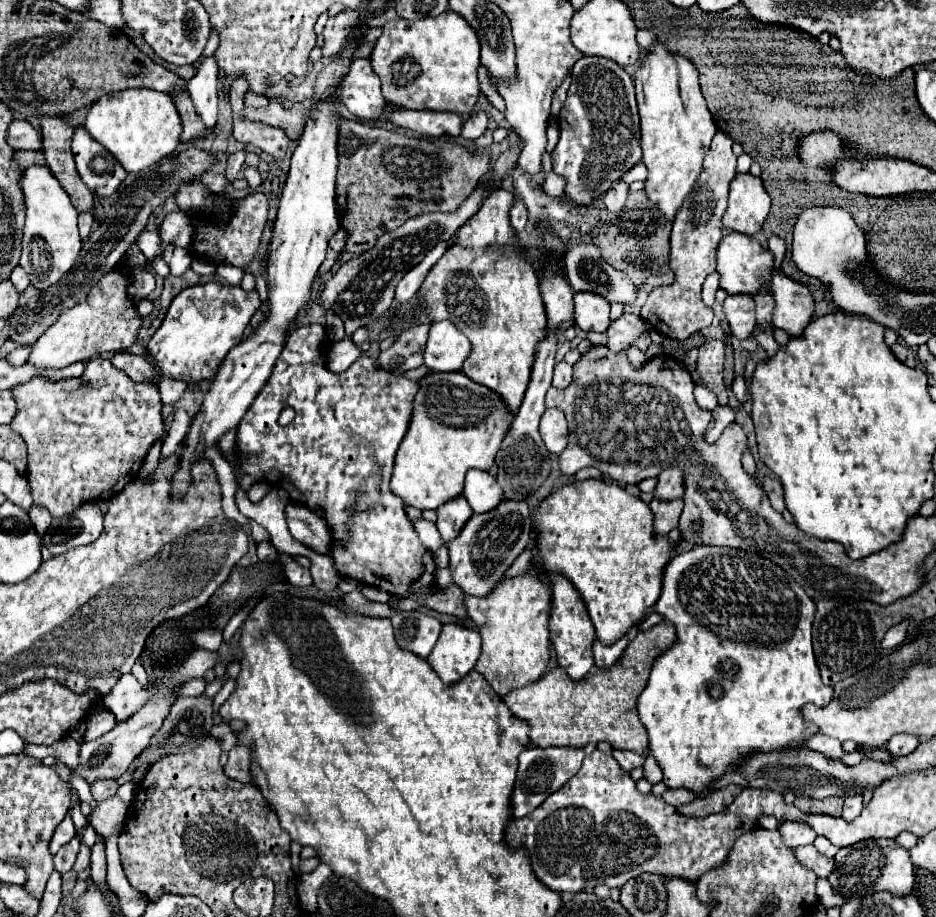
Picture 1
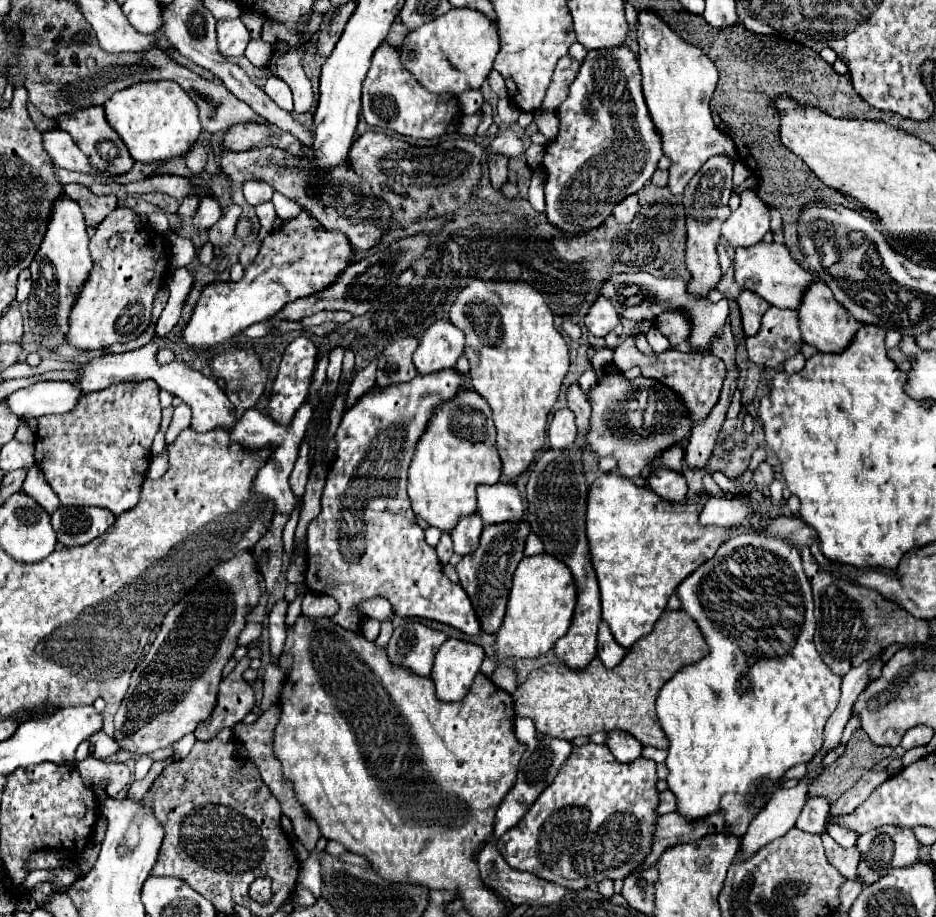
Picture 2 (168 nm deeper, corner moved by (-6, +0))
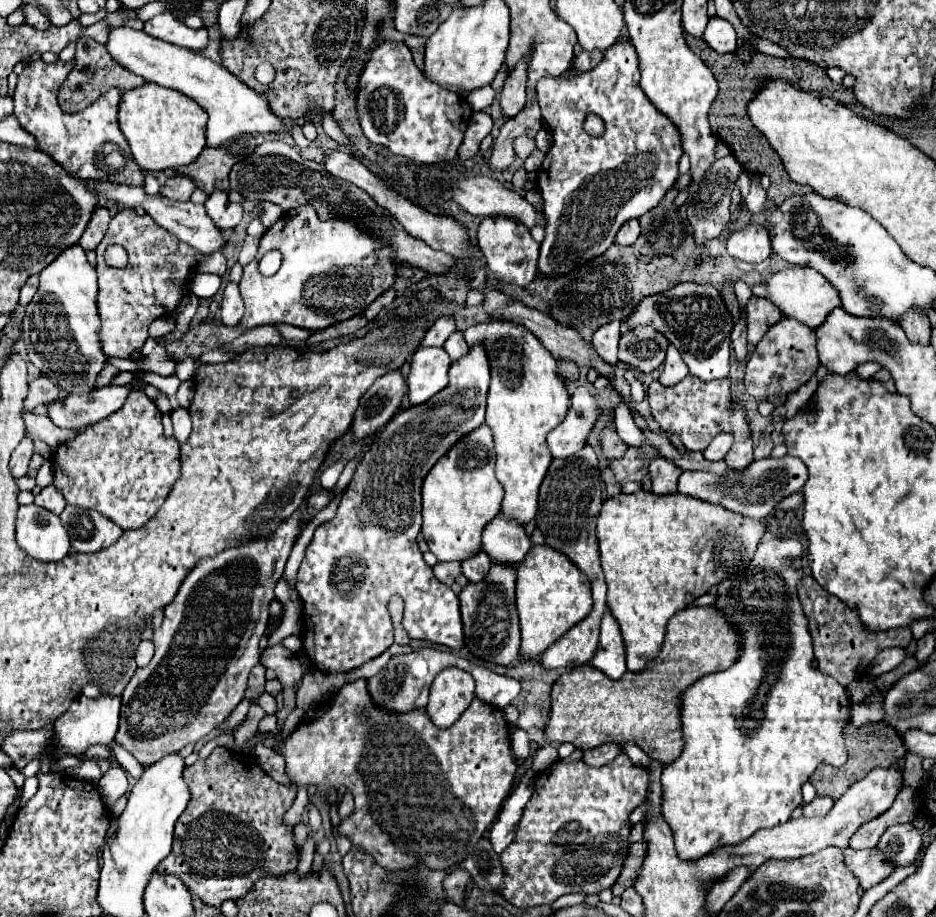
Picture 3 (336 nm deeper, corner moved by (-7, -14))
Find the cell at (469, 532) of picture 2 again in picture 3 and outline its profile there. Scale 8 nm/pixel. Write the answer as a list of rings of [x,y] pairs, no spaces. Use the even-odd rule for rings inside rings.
[[[479,550],[479,554],[473,554],[471,558],[461,562],[461,572],[467,576],[469,582],[479,582],[487,574],[491,566],[491,560],[487,558],[485,550]]]

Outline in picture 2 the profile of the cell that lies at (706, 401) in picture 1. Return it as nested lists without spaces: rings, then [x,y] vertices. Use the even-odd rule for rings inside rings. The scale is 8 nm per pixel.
[[[672,350],[672,352],[654,354],[646,362],[648,364],[644,364],[640,368],[642,376],[654,378],[660,384],[664,384],[666,388],[674,390],[676,396],[686,404],[686,412],[688,412],[690,420],[700,422],[700,420],[704,420],[710,414],[714,404],[718,402],[718,396],[720,396],[720,390],[722,390],[722,382],[724,382],[724,376],[726,376],[726,366],[724,366],[724,362],[720,358],[716,358],[712,354],[708,354],[708,356],[692,356],[688,352]]]

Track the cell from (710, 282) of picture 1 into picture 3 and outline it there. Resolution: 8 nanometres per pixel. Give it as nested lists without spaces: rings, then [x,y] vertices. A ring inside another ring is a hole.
[[[738,280],[734,282],[733,289],[739,305],[744,308],[753,295],[750,287],[743,281]]]

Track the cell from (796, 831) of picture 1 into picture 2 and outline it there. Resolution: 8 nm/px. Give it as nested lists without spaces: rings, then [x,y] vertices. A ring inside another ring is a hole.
[[[812,796],[806,800],[796,826],[804,832],[822,832],[822,824],[826,820],[826,812],[828,812],[830,804],[826,798],[822,796]]]

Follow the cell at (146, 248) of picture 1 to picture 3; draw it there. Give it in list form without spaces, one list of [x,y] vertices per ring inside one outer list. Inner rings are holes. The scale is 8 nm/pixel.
[[[195,272],[193,276],[189,276],[189,290],[199,296],[199,298],[211,298],[221,286],[221,278],[215,274],[203,274],[203,272]]]

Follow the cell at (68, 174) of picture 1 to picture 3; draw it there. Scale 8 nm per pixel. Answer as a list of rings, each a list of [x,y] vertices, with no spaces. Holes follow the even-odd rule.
[[[97,206],[95,208],[95,214],[91,216],[91,222],[87,224],[87,230],[83,232],[79,244],[87,250],[87,248],[97,248],[97,244],[103,240],[105,236],[105,230],[109,226],[109,220],[111,220],[111,214],[107,208],[103,206]]]

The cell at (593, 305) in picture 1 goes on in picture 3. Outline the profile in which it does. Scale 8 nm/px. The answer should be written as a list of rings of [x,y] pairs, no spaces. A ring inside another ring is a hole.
[[[617,320],[609,322],[607,326],[601,326],[599,330],[595,330],[595,334],[591,338],[591,346],[607,364],[617,364],[617,342],[621,338],[619,326],[621,326],[621,322],[617,322]]]

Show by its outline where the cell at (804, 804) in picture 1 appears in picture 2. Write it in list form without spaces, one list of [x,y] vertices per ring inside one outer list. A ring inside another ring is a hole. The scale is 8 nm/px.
[[[862,728],[852,732],[852,738],[846,744],[846,750],[822,770],[814,786],[810,786],[810,796],[826,796],[830,802],[856,784],[856,780],[872,770],[880,760],[888,758],[894,750],[890,746],[876,746]]]

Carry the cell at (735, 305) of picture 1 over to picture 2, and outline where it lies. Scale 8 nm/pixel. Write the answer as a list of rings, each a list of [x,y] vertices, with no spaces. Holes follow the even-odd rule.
[[[744,290],[738,296],[738,306],[740,306],[740,312],[742,312],[742,324],[744,324],[746,336],[756,334],[760,330],[760,320],[764,316],[764,312],[770,308],[770,304],[762,296]]]

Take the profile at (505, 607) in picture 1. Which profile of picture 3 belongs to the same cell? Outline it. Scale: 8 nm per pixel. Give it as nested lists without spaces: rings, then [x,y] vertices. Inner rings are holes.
[[[531,546],[525,560],[517,566],[517,612],[521,626],[521,656],[533,660],[555,638],[563,636],[571,626],[581,622],[591,612],[591,586],[585,574],[575,570],[575,566],[561,552],[549,546]]]

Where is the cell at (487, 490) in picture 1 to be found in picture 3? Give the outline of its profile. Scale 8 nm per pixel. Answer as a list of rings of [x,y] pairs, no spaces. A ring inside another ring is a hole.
[[[497,514],[483,530],[483,550],[489,554],[491,562],[519,564],[531,548],[531,540],[523,524],[503,518]]]

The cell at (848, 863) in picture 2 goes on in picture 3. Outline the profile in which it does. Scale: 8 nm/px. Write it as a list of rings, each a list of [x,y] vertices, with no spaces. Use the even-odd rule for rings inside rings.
[[[845,848],[843,862],[845,862],[847,870],[851,870],[851,874],[855,874],[855,878],[859,880],[859,886],[863,890],[873,888],[875,884],[879,884],[883,878],[887,878],[893,872],[893,866],[889,862],[885,862],[883,856],[877,854],[877,850]]]

